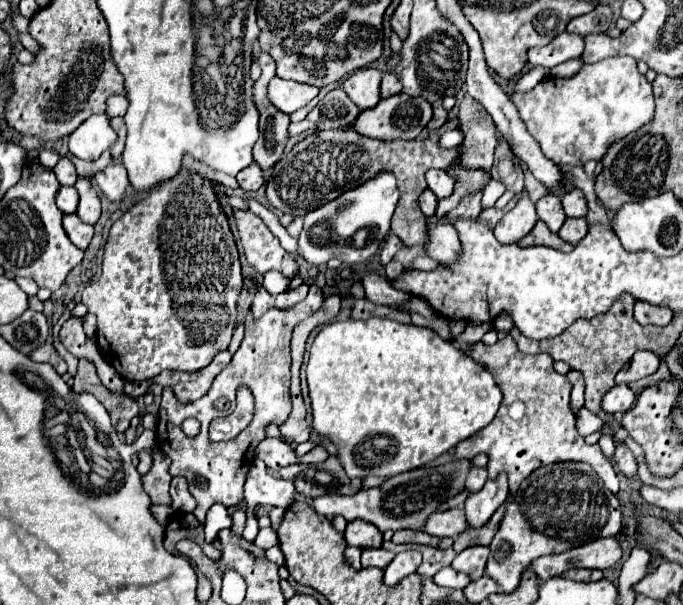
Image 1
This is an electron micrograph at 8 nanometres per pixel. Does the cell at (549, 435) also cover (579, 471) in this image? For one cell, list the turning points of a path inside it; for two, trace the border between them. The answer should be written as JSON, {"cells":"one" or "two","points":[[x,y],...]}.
{"cells":"two","points":[[530,474],[536,468],[540,468],[543,465],[567,461],[587,462],[596,471],[599,479],[602,479],[602,482],[612,494]]}

